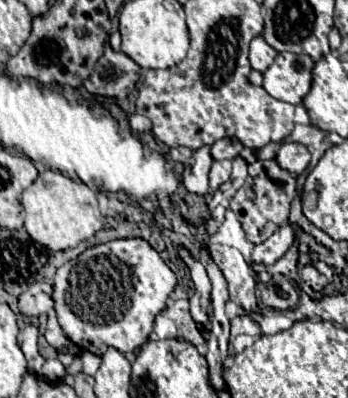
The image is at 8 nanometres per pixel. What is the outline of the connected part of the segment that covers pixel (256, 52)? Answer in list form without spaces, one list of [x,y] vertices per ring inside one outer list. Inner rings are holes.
[[[256,37],[256,39],[250,43],[250,55],[248,55],[248,59],[250,59],[252,69],[256,69],[256,71],[260,71],[260,73],[264,73],[264,71],[274,63],[276,55],[278,55],[278,53],[276,53],[272,47],[268,47],[268,43],[266,43],[262,37]]]

